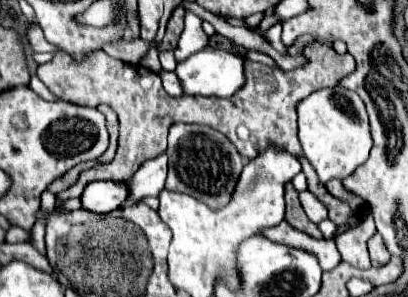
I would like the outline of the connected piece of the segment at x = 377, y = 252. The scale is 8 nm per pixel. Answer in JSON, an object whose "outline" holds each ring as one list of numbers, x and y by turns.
{"outline":[[374,234,368,242,368,250,370,250,370,258,372,258,372,266,384,266,390,262,390,252,386,250,382,238,378,234]]}

